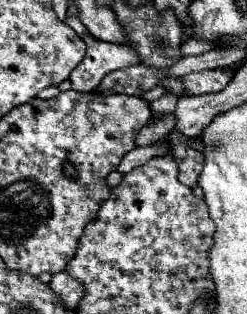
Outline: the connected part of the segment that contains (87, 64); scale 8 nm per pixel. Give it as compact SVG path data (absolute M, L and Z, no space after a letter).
M67 17L65 22L86 40L88 46L84 60L70 74L70 82L76 92L92 92L108 72L136 64L136 54L132 54L132 50L124 50L120 44L96 40L78 17Z

